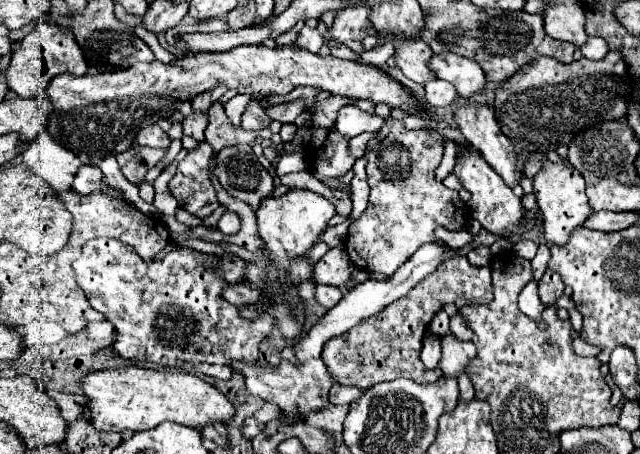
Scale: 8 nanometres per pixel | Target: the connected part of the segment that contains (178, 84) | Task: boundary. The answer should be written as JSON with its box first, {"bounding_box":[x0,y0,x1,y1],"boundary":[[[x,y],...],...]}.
{"bounding_box":[45,44,423,217],"boundary":[[[253,44],[227,52],[187,52],[173,64],[155,60],[149,64],[133,64],[133,68],[123,68],[121,72],[83,76],[59,74],[45,86],[45,96],[53,102],[47,132],[77,158],[81,158],[83,164],[99,166],[103,170],[105,184],[121,190],[139,211],[151,217],[154,216],[155,207],[141,199],[135,184],[125,180],[115,156],[127,150],[135,142],[139,130],[149,126],[149,122],[155,124],[159,118],[169,118],[175,112],[175,104],[189,102],[193,96],[213,90],[223,82],[229,90],[235,88],[239,94],[249,96],[279,96],[299,86],[311,86],[329,94],[367,98],[375,104],[385,102],[411,114],[423,112],[409,90],[375,66],[339,60],[335,56],[319,56],[309,50],[295,50],[293,46],[279,46],[271,50],[263,44]]]}

